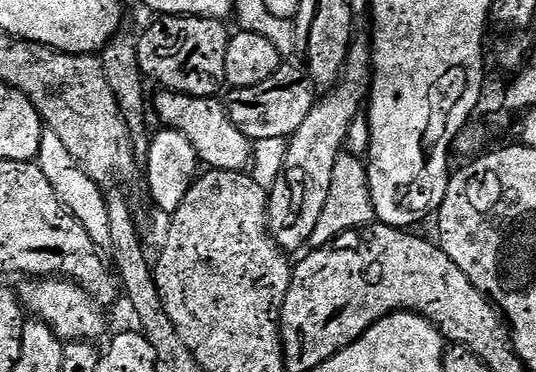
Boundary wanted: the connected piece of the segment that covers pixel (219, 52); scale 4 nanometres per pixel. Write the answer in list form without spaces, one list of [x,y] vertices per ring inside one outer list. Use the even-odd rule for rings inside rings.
[[[160,16],[155,19],[156,23],[145,32],[144,35],[139,35],[137,41],[138,60],[141,62],[143,73],[149,79],[153,78],[154,81],[160,82],[159,84],[163,89],[175,90],[177,94],[189,94],[192,98],[210,98],[219,95],[221,92],[220,86],[225,85],[224,77],[226,76],[226,48],[228,47],[228,40],[230,37],[230,30],[224,27],[225,23],[218,18],[189,18],[187,16]]]

